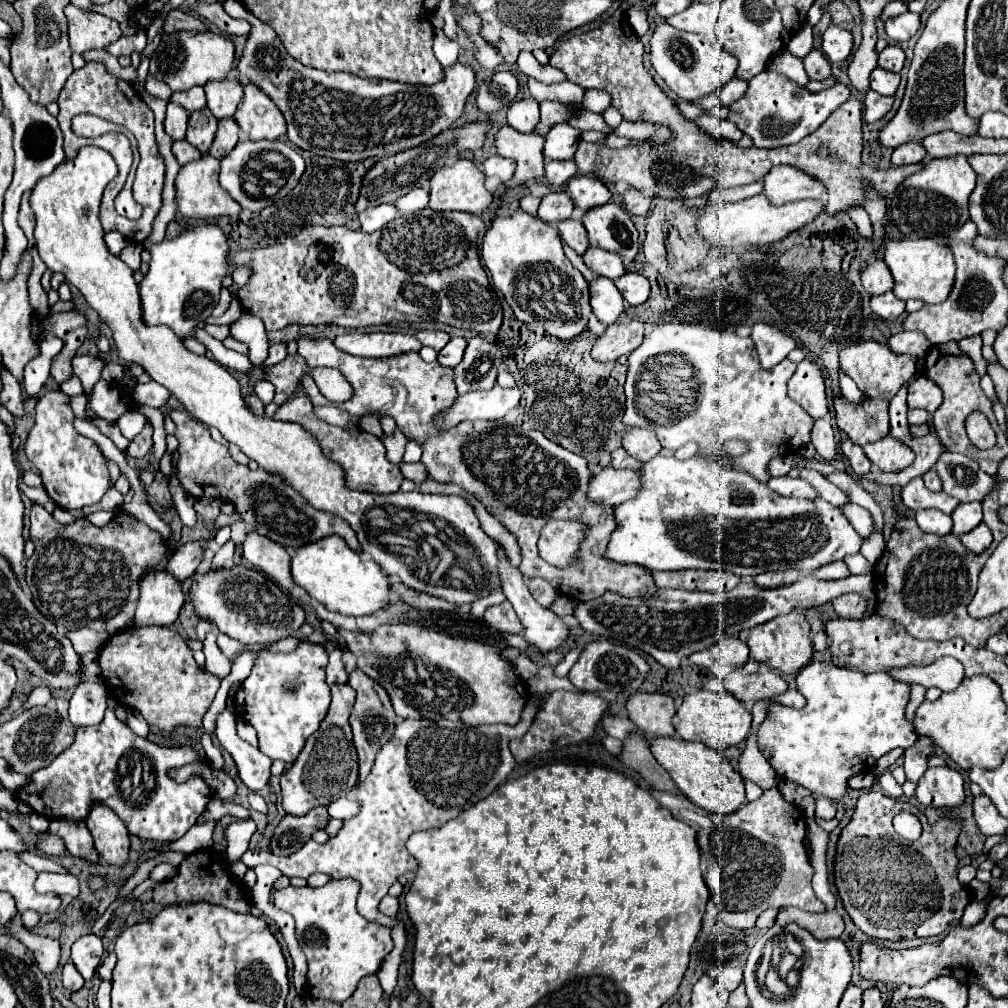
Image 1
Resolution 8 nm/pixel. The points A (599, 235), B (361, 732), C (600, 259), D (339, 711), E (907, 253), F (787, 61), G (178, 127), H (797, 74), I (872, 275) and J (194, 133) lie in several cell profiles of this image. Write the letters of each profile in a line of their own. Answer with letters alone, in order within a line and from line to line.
A
B
C
D
E
F H
G
I
J

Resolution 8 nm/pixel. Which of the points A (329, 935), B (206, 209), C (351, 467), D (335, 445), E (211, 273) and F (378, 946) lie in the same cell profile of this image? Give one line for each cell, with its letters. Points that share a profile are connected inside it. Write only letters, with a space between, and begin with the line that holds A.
A F
B
C D
E

